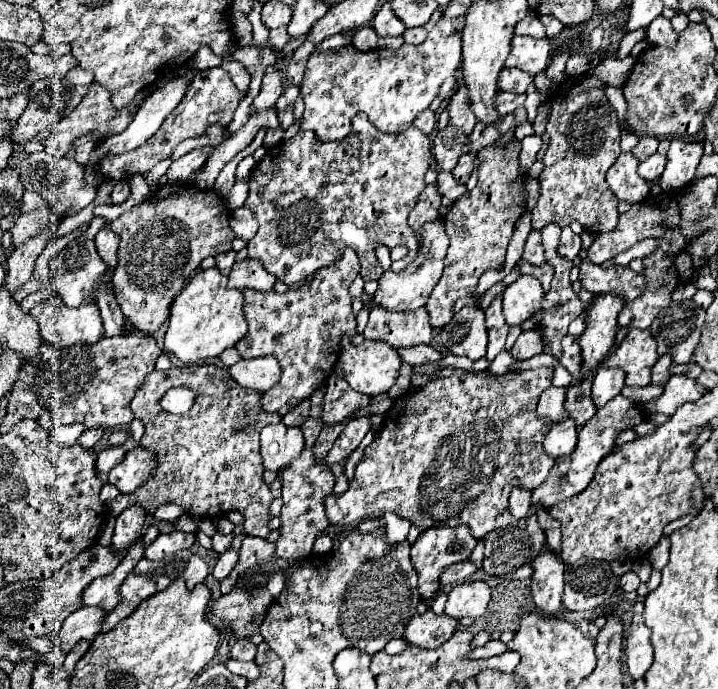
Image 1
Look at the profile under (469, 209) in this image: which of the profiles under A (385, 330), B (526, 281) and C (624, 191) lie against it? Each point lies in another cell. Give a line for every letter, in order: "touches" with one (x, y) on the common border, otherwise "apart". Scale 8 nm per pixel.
A: touches (429, 319)
B: apart
C: apart

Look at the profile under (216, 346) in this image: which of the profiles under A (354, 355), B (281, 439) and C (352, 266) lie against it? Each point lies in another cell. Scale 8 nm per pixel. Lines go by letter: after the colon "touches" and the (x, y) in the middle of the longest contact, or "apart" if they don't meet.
A: apart
B: apart
C: touches (245, 316)

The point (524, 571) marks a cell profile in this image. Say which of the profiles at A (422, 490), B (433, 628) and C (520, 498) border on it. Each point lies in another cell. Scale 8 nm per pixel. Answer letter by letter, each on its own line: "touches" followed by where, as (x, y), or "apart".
A: touches (488, 532)
B: apart
C: touches (524, 516)

